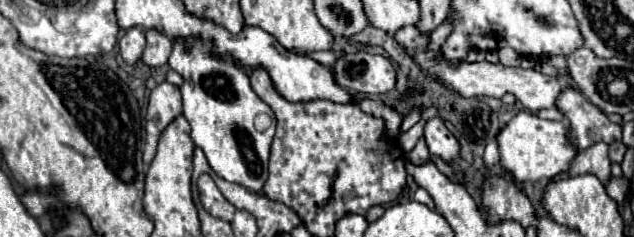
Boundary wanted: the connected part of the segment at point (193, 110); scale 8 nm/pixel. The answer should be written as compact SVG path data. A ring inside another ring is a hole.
M179 37L173 43L169 67L183 77L183 85L179 87L183 93L183 115L191 125L191 139L199 149L203 149L211 169L219 177L259 193L267 179L269 147L275 135L275 115L271 107L255 95L243 67L233 59L215 53L211 43L203 37L195 37L193 41ZM257 113L267 113L273 119L267 131L257 131L253 127Z

